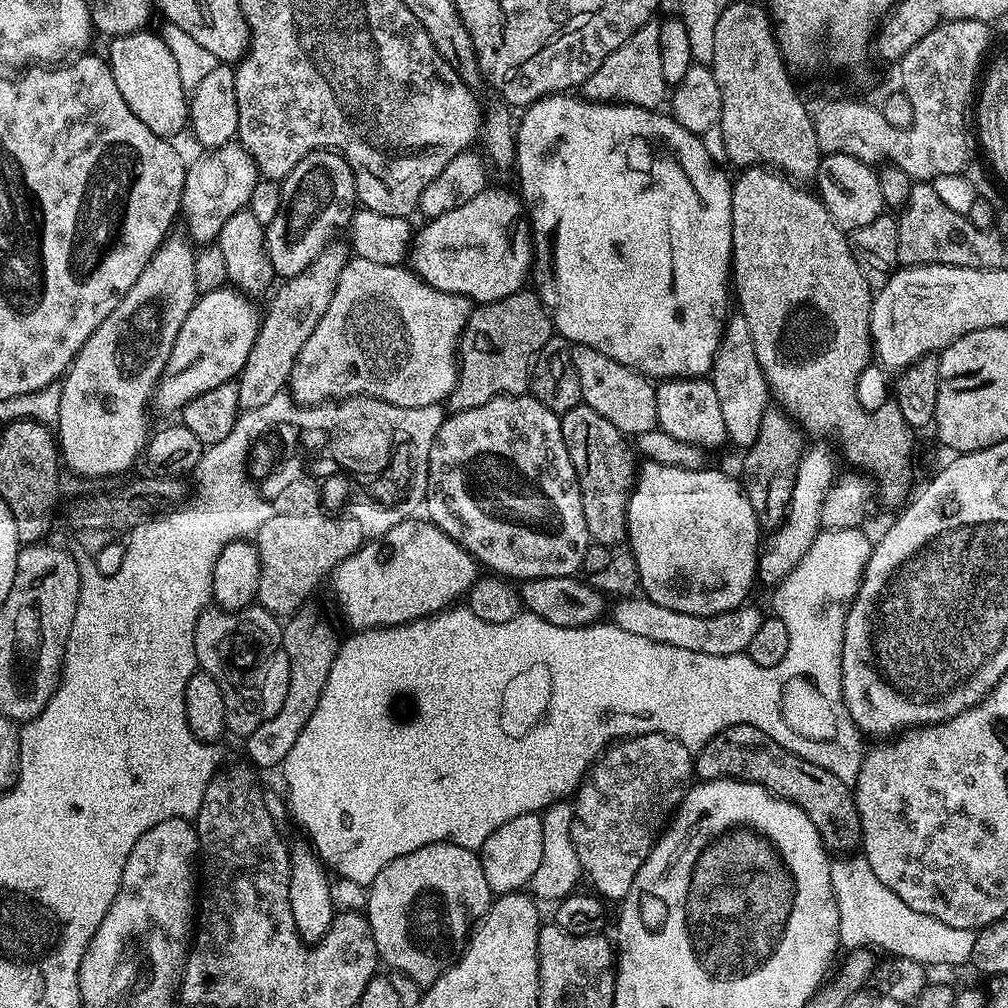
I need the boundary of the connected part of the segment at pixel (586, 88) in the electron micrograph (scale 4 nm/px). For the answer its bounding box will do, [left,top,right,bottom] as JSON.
[582,19,670,109]

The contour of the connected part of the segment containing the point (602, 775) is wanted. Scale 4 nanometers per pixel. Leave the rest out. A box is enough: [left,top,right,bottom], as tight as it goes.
[572,732,694,901]

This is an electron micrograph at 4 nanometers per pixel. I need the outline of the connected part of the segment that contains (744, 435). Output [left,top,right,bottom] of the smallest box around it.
[710,314,770,450]

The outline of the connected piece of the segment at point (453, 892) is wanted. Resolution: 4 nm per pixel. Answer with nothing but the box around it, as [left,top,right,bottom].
[366,844,494,986]

